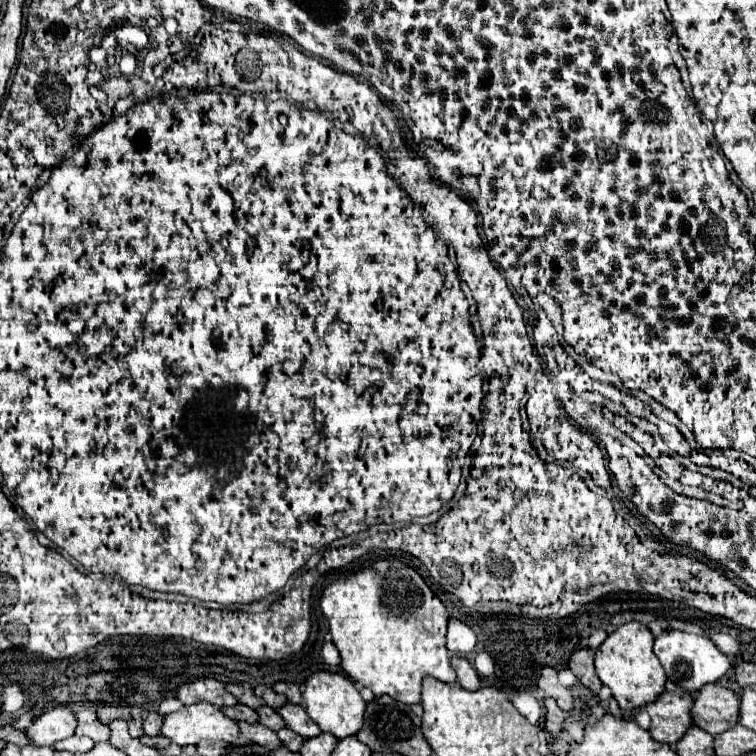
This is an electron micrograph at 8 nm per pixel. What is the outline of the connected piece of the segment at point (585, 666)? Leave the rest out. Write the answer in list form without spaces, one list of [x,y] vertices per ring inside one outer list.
[[[590,647],[584,649],[576,649],[570,655],[568,661],[568,669],[580,679],[582,685],[586,685],[588,689],[592,689],[592,693],[598,693],[602,683],[596,677],[596,669],[594,669],[594,651]]]

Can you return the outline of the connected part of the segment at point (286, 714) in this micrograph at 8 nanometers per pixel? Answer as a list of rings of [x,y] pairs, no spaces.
[[[286,703],[282,707],[276,709],[280,713],[280,717],[284,719],[286,727],[292,729],[294,733],[302,735],[302,737],[314,737],[320,733],[320,727],[308,717],[308,713],[304,711],[302,705],[294,705],[294,703]]]

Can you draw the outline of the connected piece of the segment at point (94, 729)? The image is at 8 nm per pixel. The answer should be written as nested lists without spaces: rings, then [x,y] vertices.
[[[94,721],[94,723],[78,723],[76,725],[76,735],[86,735],[90,739],[98,741],[106,741],[108,739],[108,725]]]

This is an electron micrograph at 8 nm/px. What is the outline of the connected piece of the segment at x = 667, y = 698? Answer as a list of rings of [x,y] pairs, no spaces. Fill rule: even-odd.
[[[668,683],[656,701],[644,705],[650,715],[650,735],[660,743],[676,743],[692,725],[690,707],[692,695],[684,693],[678,685]]]

